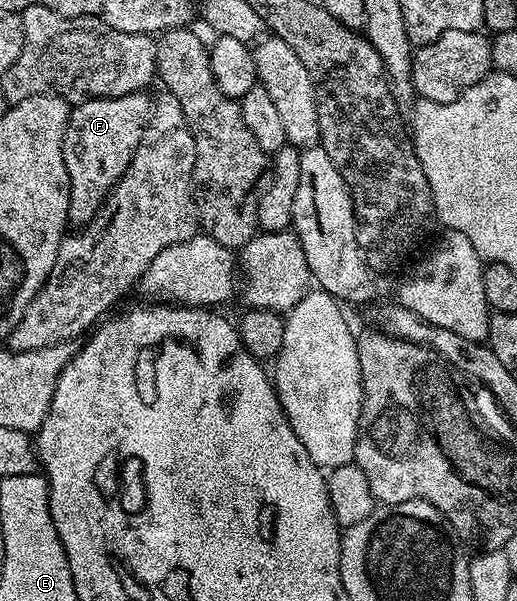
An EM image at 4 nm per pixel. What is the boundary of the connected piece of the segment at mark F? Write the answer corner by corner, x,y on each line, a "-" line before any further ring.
147,91
126,94
122,98
83,100
68,114
68,129
64,131
64,161
70,174
69,221
83,226
90,223
104,204
109,192
122,178
134,150
152,117
153,97

